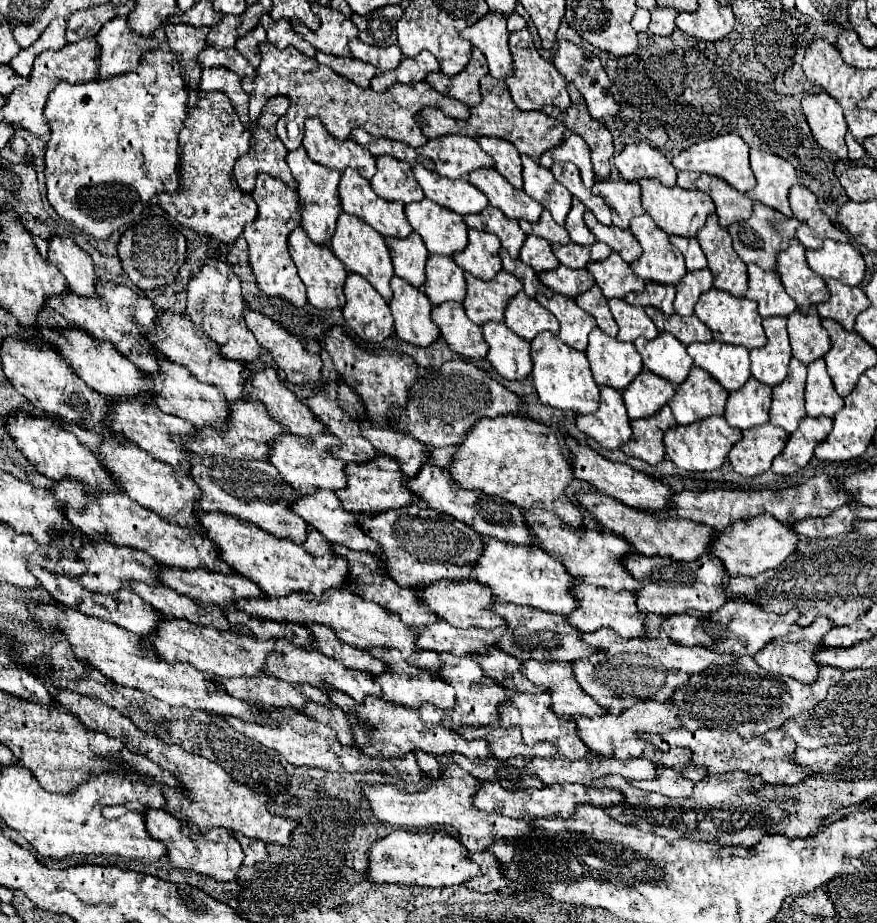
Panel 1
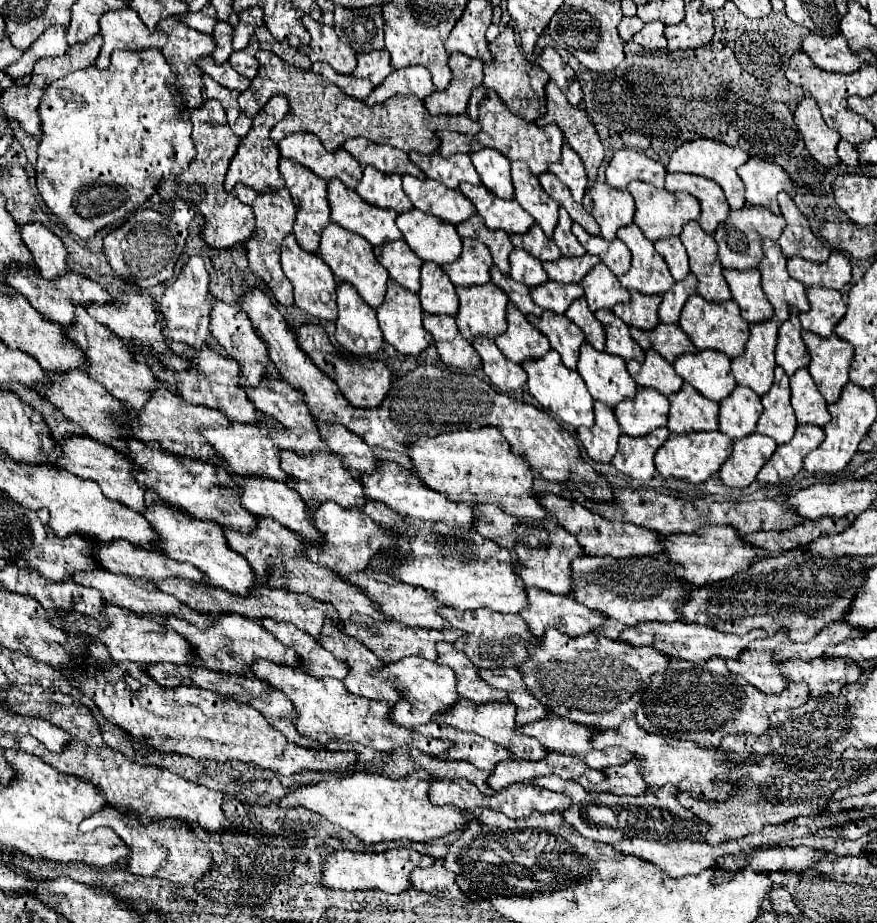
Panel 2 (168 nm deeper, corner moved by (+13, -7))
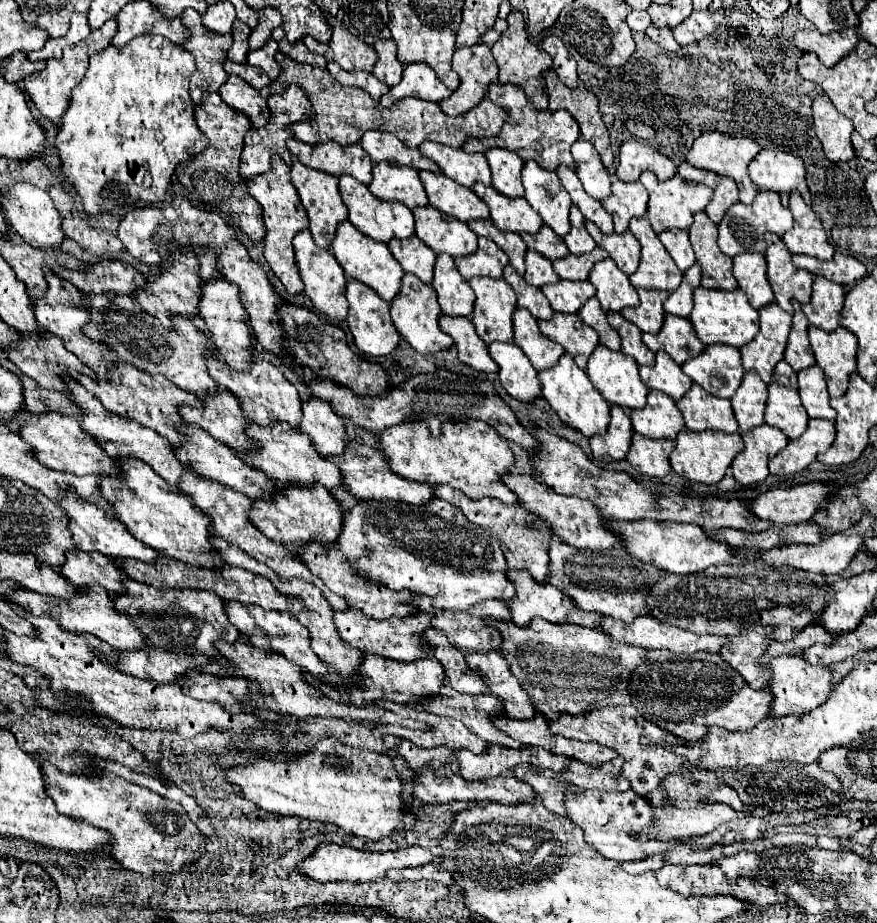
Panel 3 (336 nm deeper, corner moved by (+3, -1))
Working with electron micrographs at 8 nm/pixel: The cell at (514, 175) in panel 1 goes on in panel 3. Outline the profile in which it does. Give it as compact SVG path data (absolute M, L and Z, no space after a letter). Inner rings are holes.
M489 149L485 157L493 171L493 187L505 197L523 197L525 191L521 185L523 161L519 159L519 155L507 149Z

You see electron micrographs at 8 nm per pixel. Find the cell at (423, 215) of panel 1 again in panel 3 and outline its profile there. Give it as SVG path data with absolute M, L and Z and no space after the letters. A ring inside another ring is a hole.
M415 207L415 235L429 245L437 255L447 253L451 257L467 257L477 249L477 235L453 217L443 215L439 209Z

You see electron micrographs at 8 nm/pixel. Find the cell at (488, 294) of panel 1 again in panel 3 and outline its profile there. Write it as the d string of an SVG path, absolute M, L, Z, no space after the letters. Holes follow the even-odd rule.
M475 277L469 281L477 299L471 321L477 327L477 335L489 345L493 341L513 341L511 317L517 307L517 297L505 279Z

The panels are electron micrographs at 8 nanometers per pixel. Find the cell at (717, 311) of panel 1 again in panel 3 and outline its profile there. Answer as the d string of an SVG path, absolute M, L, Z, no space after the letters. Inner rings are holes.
M697 287L693 293L693 311L689 315L689 321L693 323L693 329L697 337L705 343L725 343L733 347L743 347L749 343L757 329L759 329L759 313L753 309L747 301L747 295L741 289L733 291L719 291L719 289L705 289Z

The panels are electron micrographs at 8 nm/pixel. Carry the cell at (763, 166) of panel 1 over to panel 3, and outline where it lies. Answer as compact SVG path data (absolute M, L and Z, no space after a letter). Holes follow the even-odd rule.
M759 151L749 163L749 177L757 189L777 191L781 203L787 207L789 193L797 189L807 205L811 205L811 193L805 185L805 165L803 159L785 151Z

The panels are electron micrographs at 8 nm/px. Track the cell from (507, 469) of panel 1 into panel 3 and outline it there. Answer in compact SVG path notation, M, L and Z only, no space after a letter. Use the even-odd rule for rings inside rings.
M425 421L399 423L381 431L379 443L385 459L389 461L387 465L405 479L429 485L437 483L451 485L453 489L463 491L471 499L495 497L507 505L517 503L513 491L507 489L497 479L499 475L509 473L509 467L513 465L513 453L507 441L491 425L483 421L459 421L459 423L447 421L441 425L439 437L431 435L429 425Z

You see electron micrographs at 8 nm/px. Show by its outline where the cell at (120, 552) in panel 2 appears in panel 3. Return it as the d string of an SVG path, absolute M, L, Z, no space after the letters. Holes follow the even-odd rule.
M73 491L65 493L57 503L69 517L69 529L71 529L73 541L79 549L97 551L107 557L123 557L123 559L131 557L131 559L139 559L139 561L155 561L159 557L159 553L155 549L151 549L151 547L143 545L141 541L137 541L135 537L131 537L131 533L119 519L107 517L107 513L99 505L83 501L77 493L73 493Z

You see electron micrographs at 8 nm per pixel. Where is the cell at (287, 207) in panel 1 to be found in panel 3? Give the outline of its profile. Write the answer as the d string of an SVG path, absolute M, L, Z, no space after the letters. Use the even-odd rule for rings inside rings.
M271 157L271 171L267 171L259 177L251 177L251 181L247 181L247 185L249 185L249 193L263 209L263 223L267 227L267 235L263 239L263 243L265 243L263 257L269 263L271 271L277 275L277 279L285 285L287 293L291 293L291 295L301 293L303 281L299 277L299 267L295 265L295 251L293 251L291 241L301 229L305 229L309 225L309 219L295 193L295 187L291 185L289 167L285 165L285 161L281 157Z

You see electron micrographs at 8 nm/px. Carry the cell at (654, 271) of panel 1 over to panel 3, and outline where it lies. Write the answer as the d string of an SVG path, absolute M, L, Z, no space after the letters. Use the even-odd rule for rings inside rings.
M645 217L631 219L629 231L641 243L641 263L639 269L629 275L631 285L637 289L645 287L675 291L681 283L681 271L671 261L671 255L663 249L657 233L651 229L651 223Z

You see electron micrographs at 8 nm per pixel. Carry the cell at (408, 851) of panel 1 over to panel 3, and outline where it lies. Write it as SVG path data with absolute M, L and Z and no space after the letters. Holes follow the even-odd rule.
M321 843L307 859L297 865L297 873L311 877L313 881L369 881L377 877L385 877L389 869L405 869L405 867L419 867L433 859L431 851L423 847L407 847L397 851L359 851L351 845L335 845L335 843Z

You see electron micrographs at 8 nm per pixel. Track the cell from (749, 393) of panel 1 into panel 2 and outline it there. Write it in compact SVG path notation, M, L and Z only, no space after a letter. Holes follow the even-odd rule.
M735 387L733 393L721 401L719 409L719 431L729 439L741 439L755 431L755 425L763 413L761 397L749 387Z

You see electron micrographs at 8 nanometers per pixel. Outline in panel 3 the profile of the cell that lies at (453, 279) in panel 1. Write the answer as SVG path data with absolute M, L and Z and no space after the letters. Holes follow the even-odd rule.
M437 255L433 287L437 291L437 301L445 315L469 317L475 301L475 293L469 283L455 269L451 255Z

